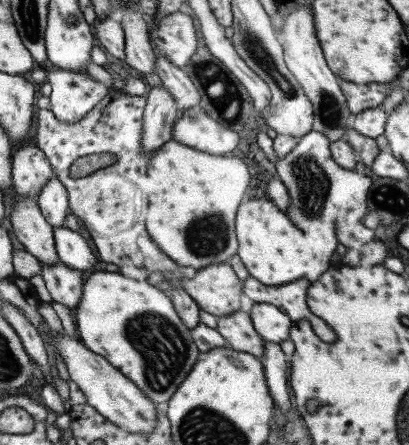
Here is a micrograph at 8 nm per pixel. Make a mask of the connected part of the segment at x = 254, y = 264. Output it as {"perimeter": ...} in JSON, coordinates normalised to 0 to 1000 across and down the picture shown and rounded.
{"perimeter":[[[614,445],[594,449],[579,470],[575,524],[582,546],[579,571],[609,616],[658,643],[699,640],[743,620],[746,530],[726,517],[697,474],[660,447]]]}

